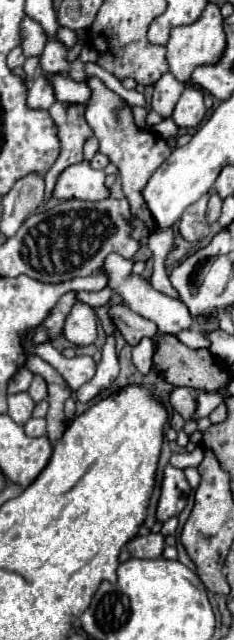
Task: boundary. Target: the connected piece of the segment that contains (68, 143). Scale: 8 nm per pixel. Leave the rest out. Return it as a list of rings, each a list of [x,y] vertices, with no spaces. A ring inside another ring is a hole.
[[[55,103],[49,109],[49,113],[57,125],[61,151],[53,167],[45,173],[45,185],[47,185],[45,199],[51,199],[51,191],[55,187],[55,179],[59,177],[59,173],[73,163],[83,161],[83,143],[87,137],[91,137],[91,129],[87,127],[87,121],[83,119],[83,105]]]

